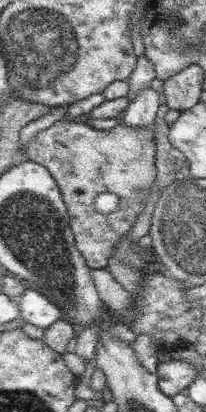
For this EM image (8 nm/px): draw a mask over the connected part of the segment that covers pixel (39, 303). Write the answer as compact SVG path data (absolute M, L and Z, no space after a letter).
M32 285L26 286L18 302L21 322L32 323L45 330L61 320L60 308Z

